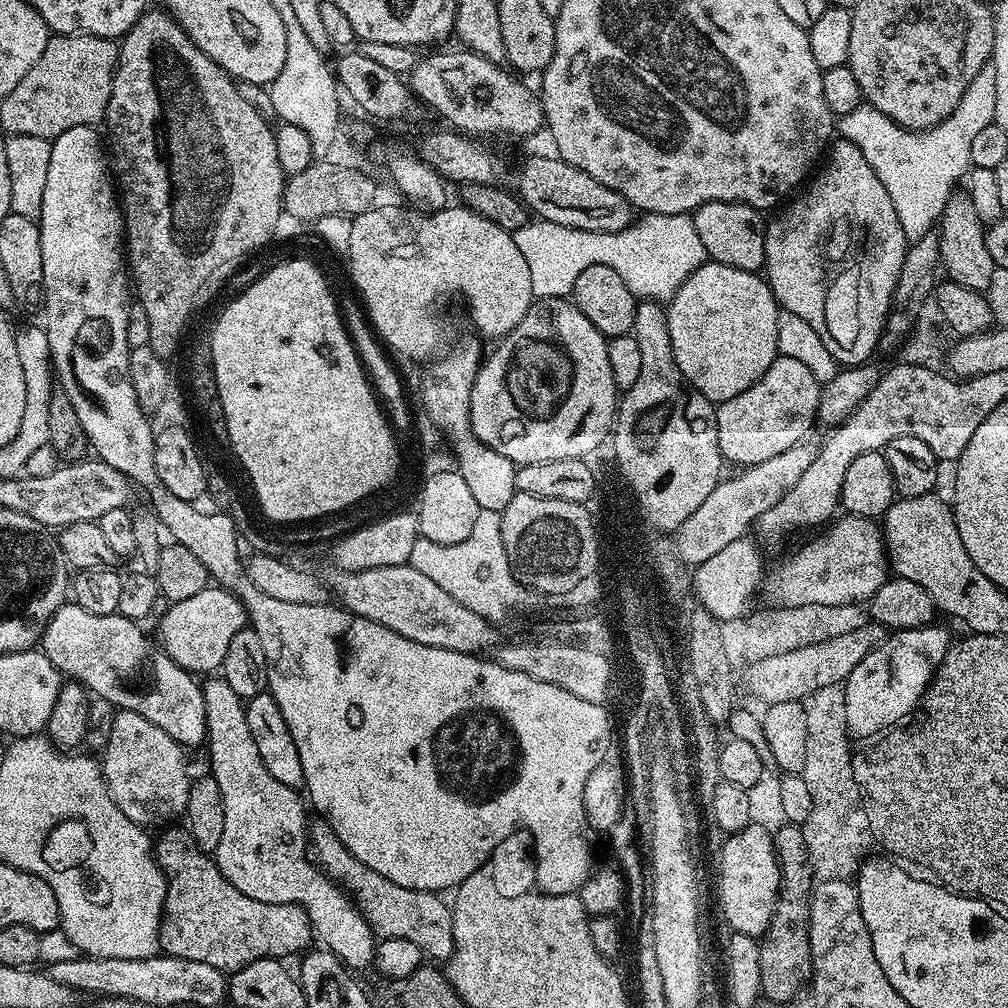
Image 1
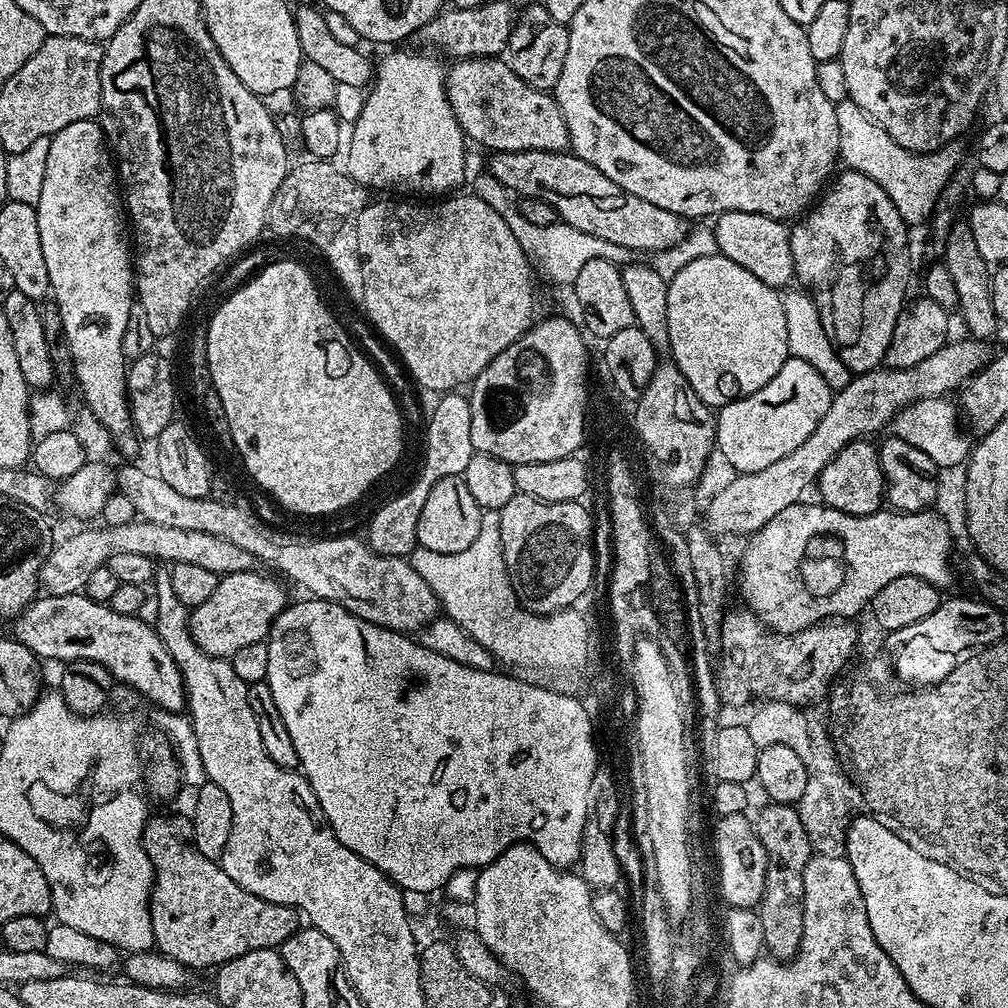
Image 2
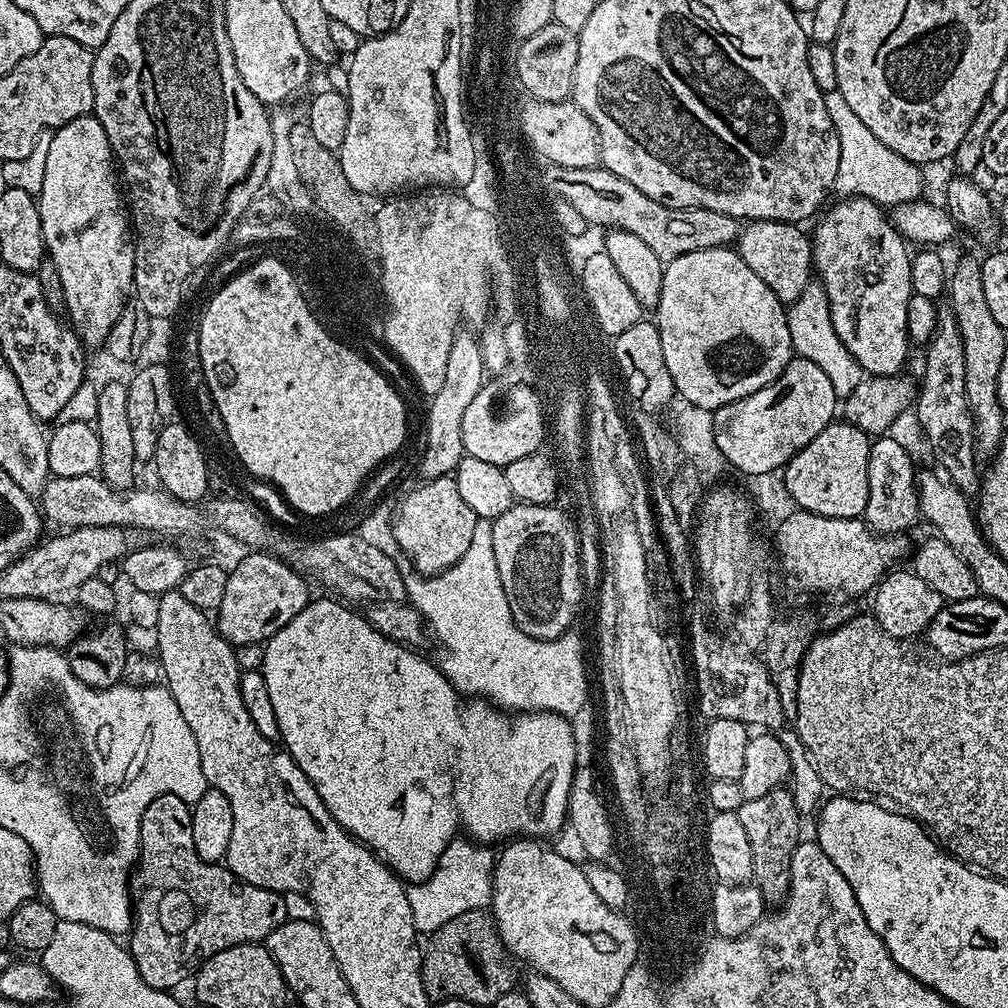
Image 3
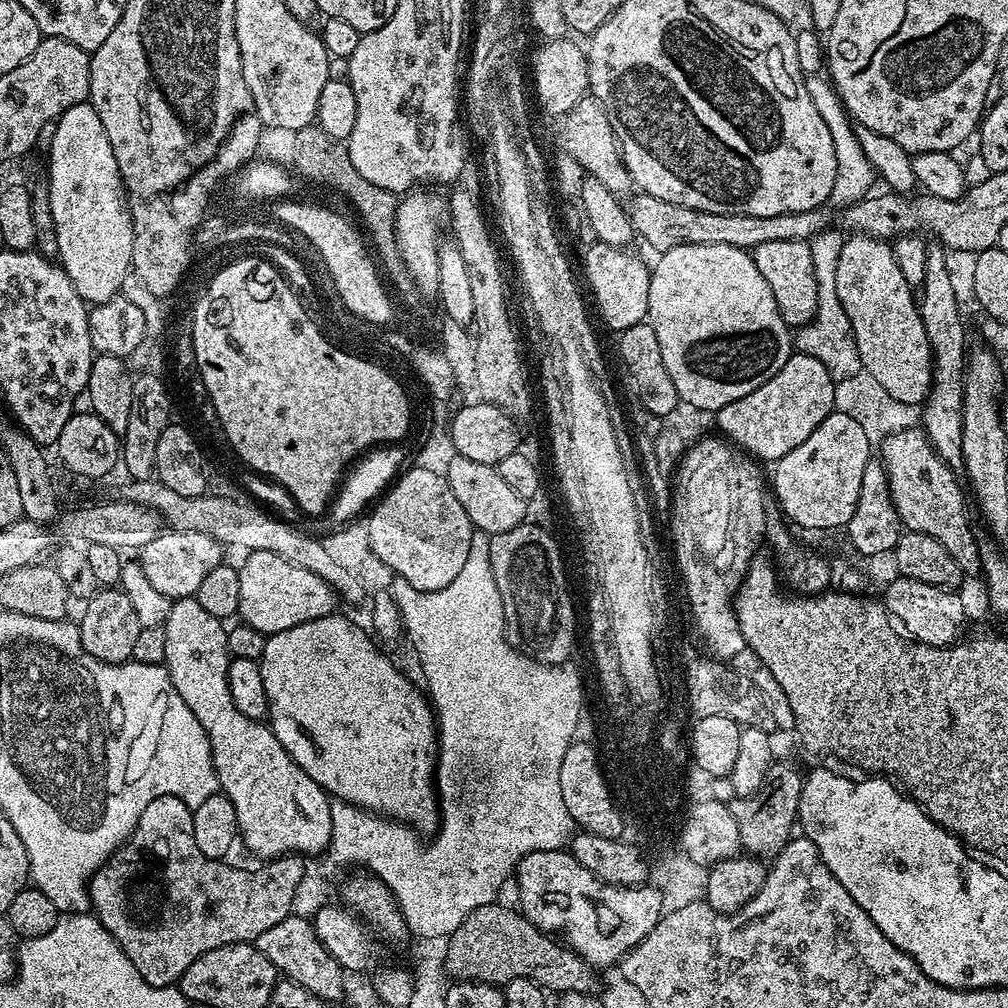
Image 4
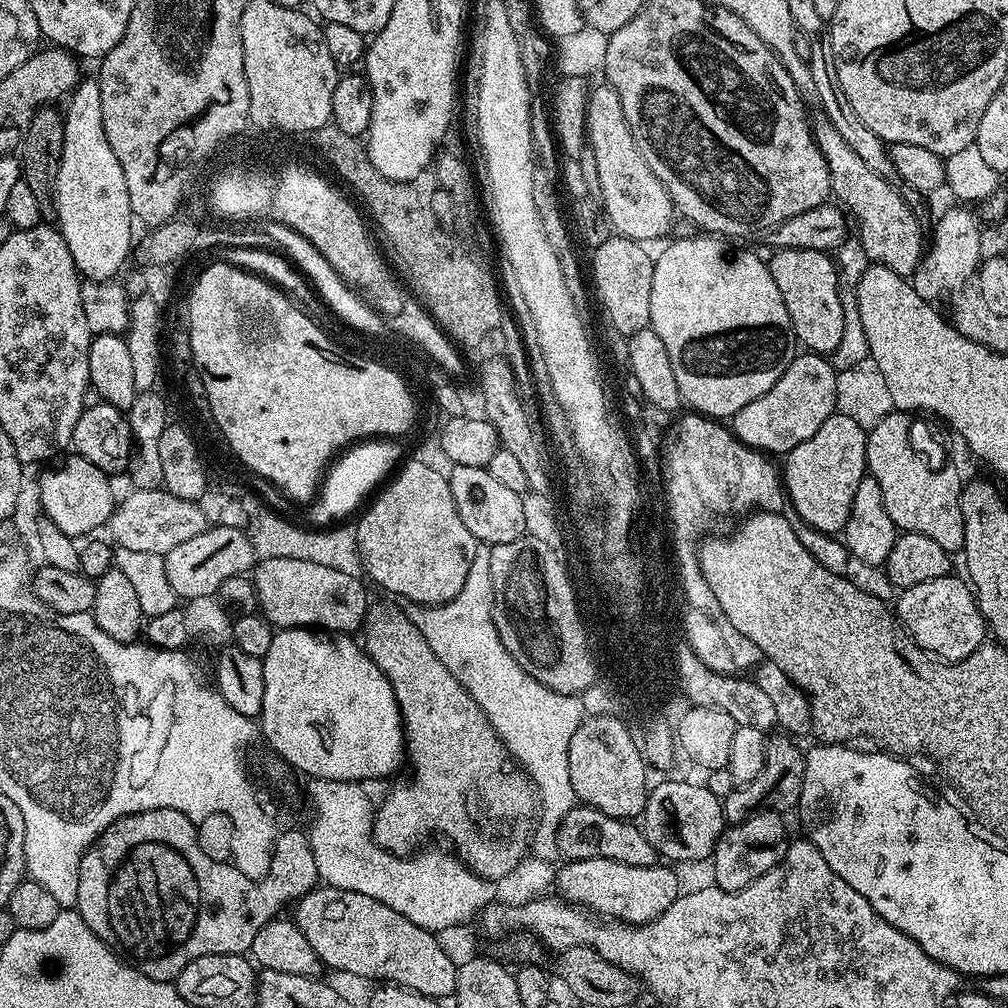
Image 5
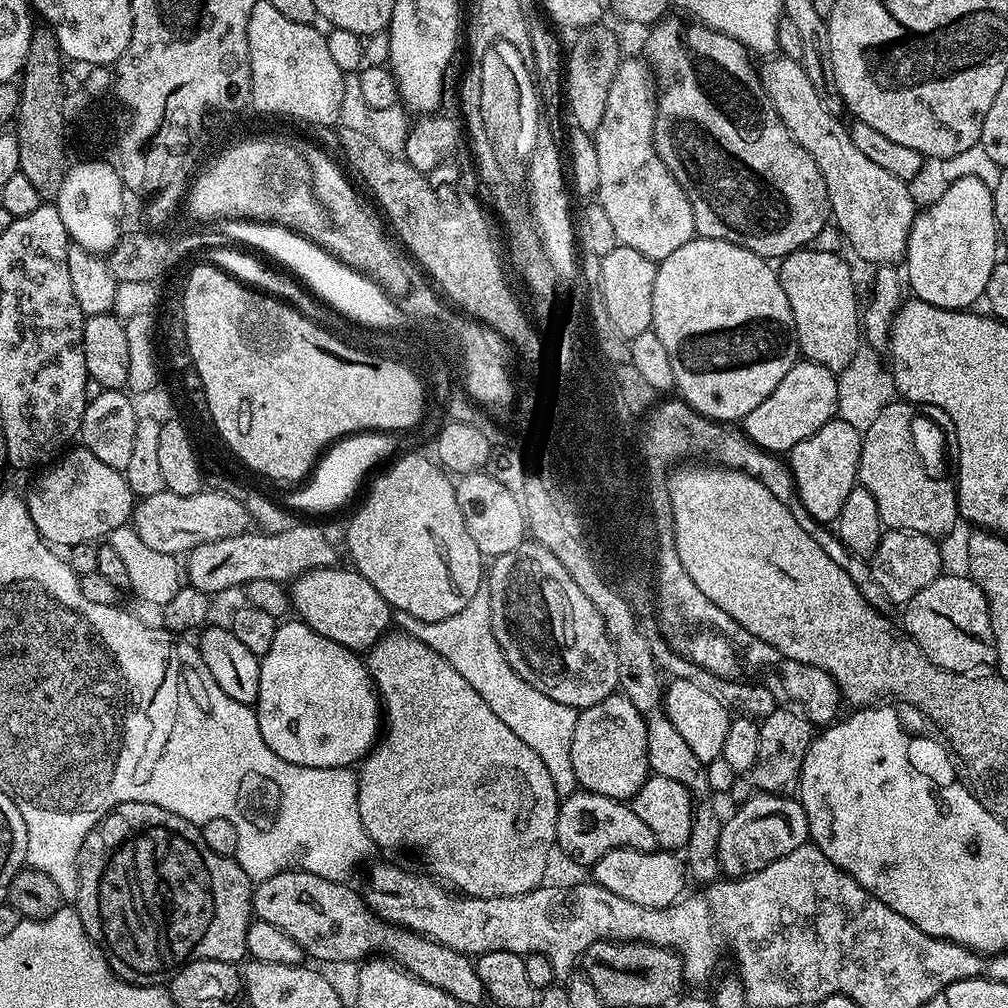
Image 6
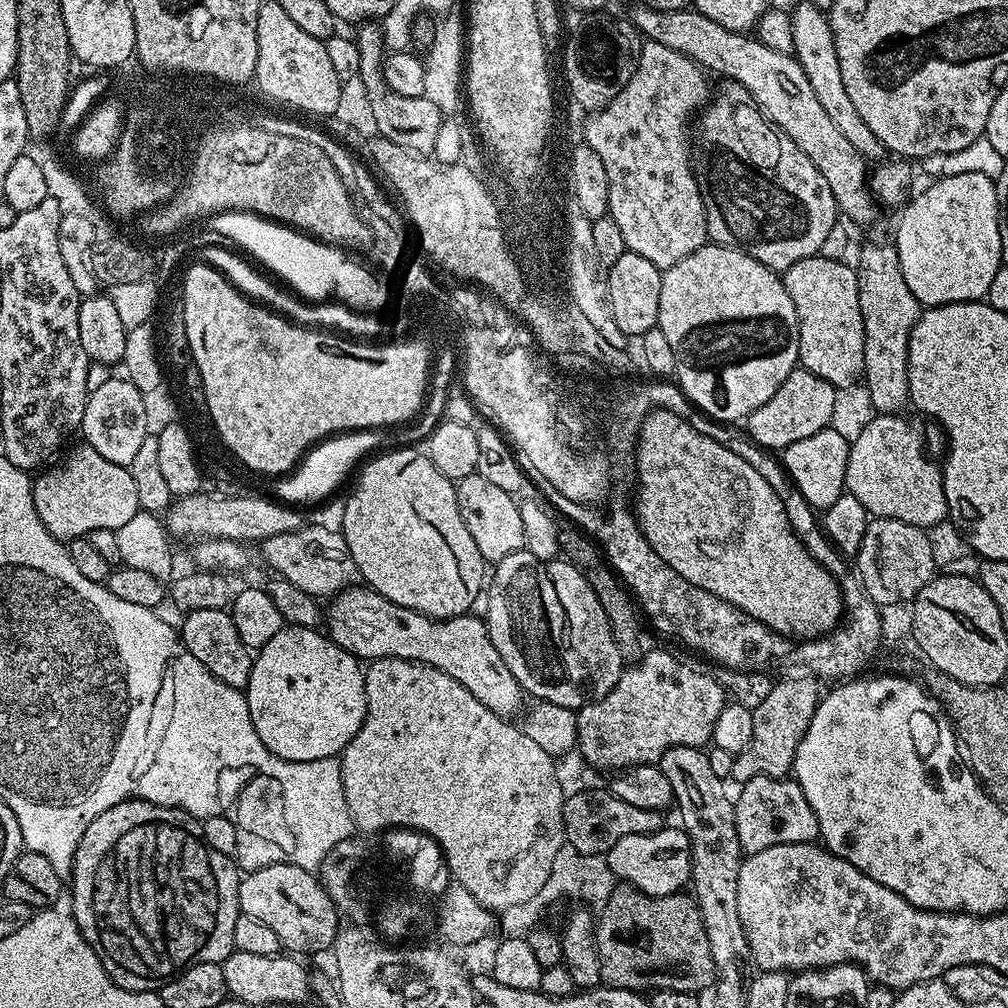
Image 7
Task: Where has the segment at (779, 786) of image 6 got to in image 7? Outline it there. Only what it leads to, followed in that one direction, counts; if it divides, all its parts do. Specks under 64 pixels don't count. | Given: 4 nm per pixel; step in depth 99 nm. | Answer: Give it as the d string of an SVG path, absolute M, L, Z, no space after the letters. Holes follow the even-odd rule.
M794 675L798 676L792 676L789 680L777 679L770 694L766 694L766 698L762 698L762 702L752 709L754 738L750 738L750 746L746 746L746 750L735 753L736 761L732 767L731 777L742 785L750 778L759 776L782 780L792 772L792 763L798 754L798 742L802 742L822 695L821 685L815 676Z

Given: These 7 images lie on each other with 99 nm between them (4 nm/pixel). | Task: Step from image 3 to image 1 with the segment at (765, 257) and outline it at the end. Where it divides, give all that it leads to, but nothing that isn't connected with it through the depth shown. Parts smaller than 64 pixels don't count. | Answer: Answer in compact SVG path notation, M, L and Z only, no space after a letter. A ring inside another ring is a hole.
M706 202L691 213L694 230L698 230L698 239L709 261L754 273L759 273L764 267L766 220L760 216L763 216L761 209L734 202Z

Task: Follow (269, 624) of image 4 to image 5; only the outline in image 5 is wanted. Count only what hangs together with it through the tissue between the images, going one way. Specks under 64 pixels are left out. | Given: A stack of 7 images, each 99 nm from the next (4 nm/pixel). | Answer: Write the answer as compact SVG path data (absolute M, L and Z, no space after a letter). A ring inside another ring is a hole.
M302 558L260 560L254 568L254 583L259 611L277 629L310 628L328 634L352 634L363 625L370 603L365 581L359 575L351 576Z

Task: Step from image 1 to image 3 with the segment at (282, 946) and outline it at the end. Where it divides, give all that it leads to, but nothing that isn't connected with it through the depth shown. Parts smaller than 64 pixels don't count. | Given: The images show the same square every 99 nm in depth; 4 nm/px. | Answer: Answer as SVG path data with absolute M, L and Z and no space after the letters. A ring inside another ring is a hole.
M172 792L154 798L142 814L140 857L136 859L130 877L130 888L134 893L130 951L138 966L138 974L142 974L142 982L161 990L176 990L187 976L189 979L195 973L203 960L218 954L218 950L261 943L290 916L281 893L250 886L238 879L223 863L211 864L198 858L198 850L194 850L192 809Z

